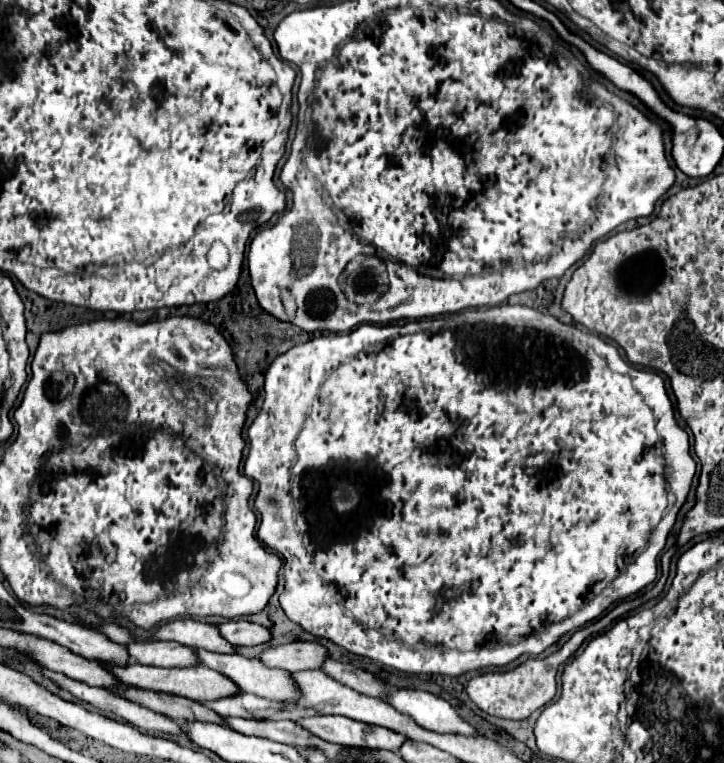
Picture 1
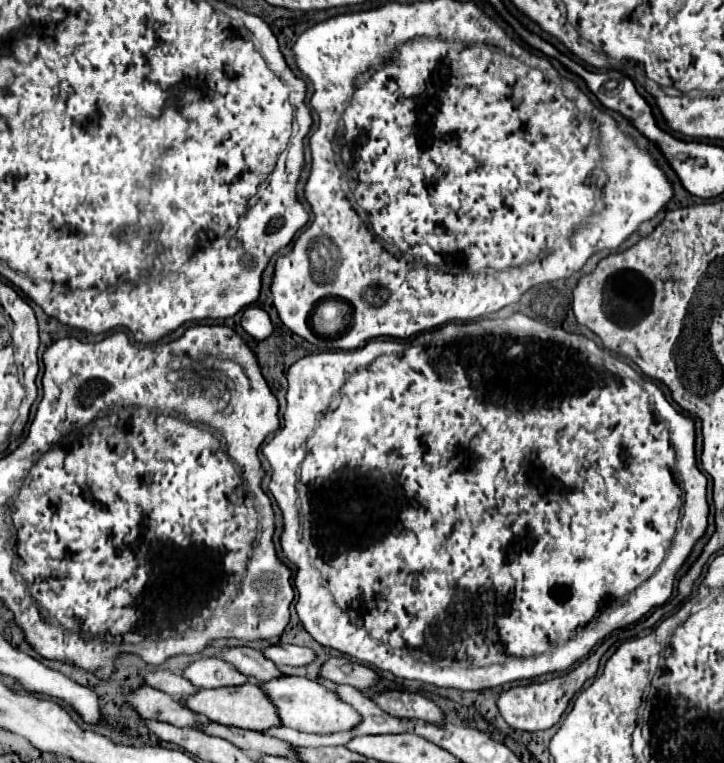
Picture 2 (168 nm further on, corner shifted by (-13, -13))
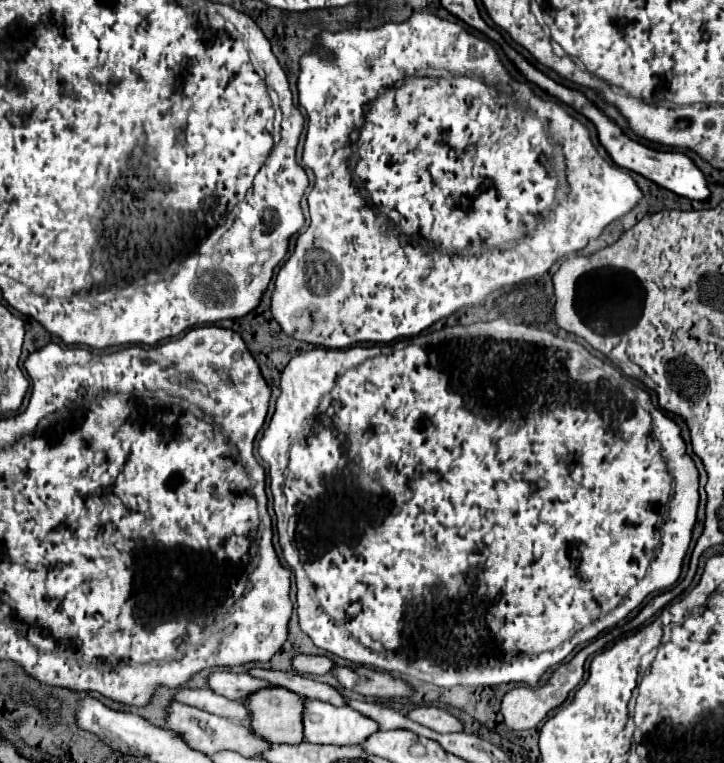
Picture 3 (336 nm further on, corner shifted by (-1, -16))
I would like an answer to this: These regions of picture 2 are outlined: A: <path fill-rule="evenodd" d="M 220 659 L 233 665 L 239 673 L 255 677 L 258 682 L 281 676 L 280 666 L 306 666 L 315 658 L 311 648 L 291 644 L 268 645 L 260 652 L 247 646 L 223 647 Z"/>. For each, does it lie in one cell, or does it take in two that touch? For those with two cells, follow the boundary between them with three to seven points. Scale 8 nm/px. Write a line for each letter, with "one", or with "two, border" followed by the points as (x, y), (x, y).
A: two, border (261, 651), (270, 660), (279, 668)

